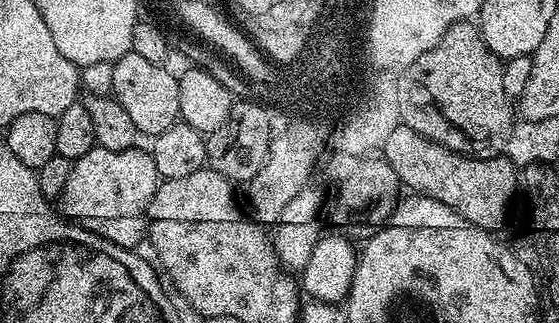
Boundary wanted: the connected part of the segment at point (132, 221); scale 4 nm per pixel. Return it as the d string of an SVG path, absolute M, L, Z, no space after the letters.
M96 145L85 157L74 160L67 171L67 180L63 183L63 192L59 195L58 206L63 218L70 219L78 227L105 237L105 241L113 241L113 245L121 245L132 249L138 248L139 242L144 242L147 234L147 210L155 190L159 188L160 177L157 165L153 165L150 150L134 147L124 151L114 151Z

